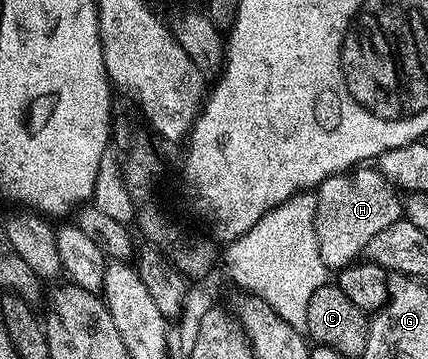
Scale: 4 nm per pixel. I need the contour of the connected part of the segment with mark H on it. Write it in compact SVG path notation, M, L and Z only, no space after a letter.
M360 165L350 171L341 171L319 184L314 192L315 232L328 269L338 269L356 262L368 241L381 229L385 229L385 225L391 225L401 218L405 203L402 198L399 200L398 193L400 194L396 184L371 165Z

